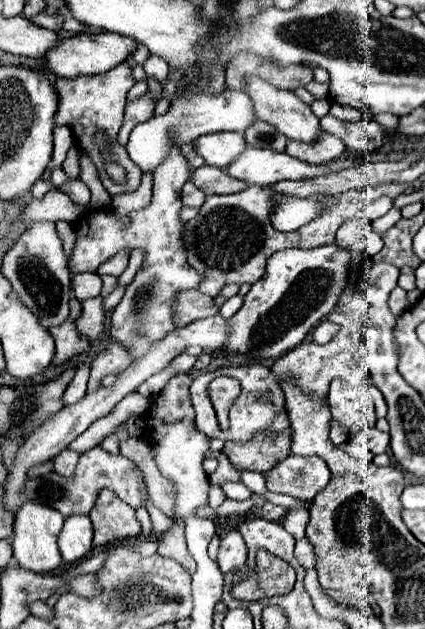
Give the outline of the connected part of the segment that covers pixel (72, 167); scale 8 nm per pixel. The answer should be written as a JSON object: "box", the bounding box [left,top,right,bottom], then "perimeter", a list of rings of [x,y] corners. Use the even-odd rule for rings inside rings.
{"box":[61,144,81,178],"perimeter":[[[73,144],[69,148],[69,152],[67,152],[67,158],[65,158],[63,166],[61,166],[69,178],[77,178],[79,176],[79,154],[81,154],[79,148]]]}

